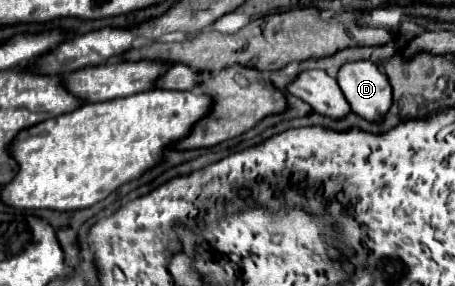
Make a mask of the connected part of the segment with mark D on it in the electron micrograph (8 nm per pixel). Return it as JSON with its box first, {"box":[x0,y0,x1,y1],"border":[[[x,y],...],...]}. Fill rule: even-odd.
{"box":[338,61,392,121],"border":[[[346,61],[338,71],[338,85],[352,111],[378,121],[392,105],[392,89],[384,71],[370,61]]]}

